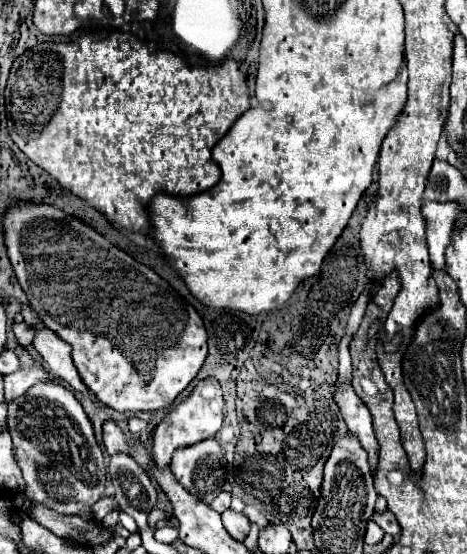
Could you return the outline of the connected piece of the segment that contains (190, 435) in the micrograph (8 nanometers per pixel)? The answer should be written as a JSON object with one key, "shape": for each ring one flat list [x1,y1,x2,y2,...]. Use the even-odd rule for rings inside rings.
{"shape":[[205,378,201,380,195,390,191,392,191,396,187,400,183,400,179,406,175,406,155,428,153,434,153,458,155,464,165,470,171,466,171,456,175,450,185,448,185,446,193,446,201,440,207,440,211,436,217,434,217,430,223,424,223,394,221,394,221,386,215,378]]}

